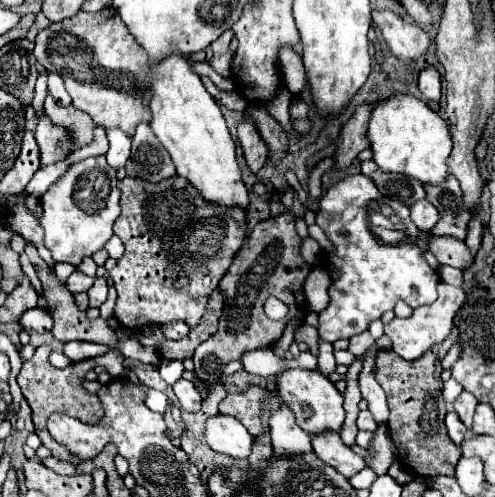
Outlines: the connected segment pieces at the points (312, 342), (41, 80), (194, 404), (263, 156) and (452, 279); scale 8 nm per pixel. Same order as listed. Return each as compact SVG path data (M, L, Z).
M302 322L294 333L296 342L304 342L309 346L309 350L315 355L319 354L319 336L315 327Z
M44 70L43 73L39 74L36 85L35 85L35 95L33 99L33 108L36 110L36 116L44 112L43 103L45 97L47 96L47 75L49 71Z
M179 379L175 385L173 385L173 393L177 395L181 407L189 413L197 413L201 409L201 397L197 393L197 389L193 387L191 381L187 379Z
M241 123L239 125L237 139L239 139L241 147L243 147L243 155L247 159L247 165L251 169L251 173L257 173L267 161L269 149L267 149L265 141L261 139L259 131L251 123Z
M441 267L439 269L439 275L445 283L451 283L455 287L463 287L463 271L461 269L455 269L455 267Z

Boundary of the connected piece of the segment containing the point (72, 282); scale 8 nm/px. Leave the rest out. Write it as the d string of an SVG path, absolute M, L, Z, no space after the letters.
M79 271L71 273L71 277L67 279L67 289L69 289L73 295L75 295L75 293L81 293L81 291L87 291L91 285L93 285L93 279L87 277L87 275L83 275L83 273L79 273Z

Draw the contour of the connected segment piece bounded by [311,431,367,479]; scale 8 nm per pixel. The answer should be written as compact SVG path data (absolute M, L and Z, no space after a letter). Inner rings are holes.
M327 431L323 435L315 435L311 445L313 445L313 451L319 455L319 459L333 465L347 479L367 467L365 459L361 455L357 455L353 449L349 449L337 433Z

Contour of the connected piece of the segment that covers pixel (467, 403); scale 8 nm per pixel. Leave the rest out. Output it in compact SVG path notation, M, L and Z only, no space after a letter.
M463 391L455 401L453 401L453 409L459 413L459 417L463 419L463 423L467 427L471 427L471 419L473 419L473 413L475 413L475 407L477 407L477 399L469 393L469 391Z

